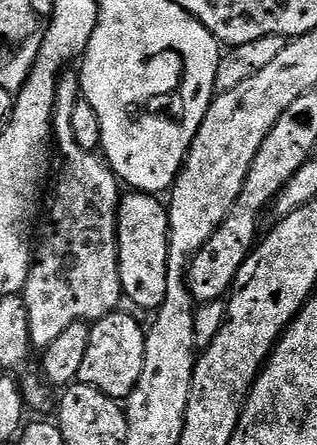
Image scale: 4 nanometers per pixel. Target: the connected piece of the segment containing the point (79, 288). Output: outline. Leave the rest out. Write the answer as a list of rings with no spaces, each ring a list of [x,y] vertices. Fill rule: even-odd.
[[[63,74],[56,89],[56,105],[54,106],[53,142],[56,151],[62,154],[62,164],[57,164],[56,179],[58,184],[48,195],[48,206],[44,211],[46,228],[41,228],[42,239],[34,247],[34,258],[30,264],[26,287],[20,292],[26,303],[30,341],[35,348],[49,347],[68,325],[79,321],[93,321],[119,310],[123,302],[122,282],[120,281],[120,261],[118,260],[118,204],[120,202],[120,180],[110,168],[101,154],[80,149],[76,145],[76,137],[72,137],[72,109],[76,109],[82,94],[82,84],[77,74]]]

